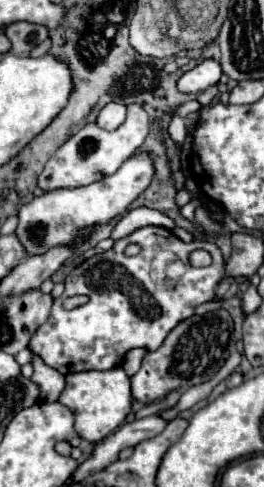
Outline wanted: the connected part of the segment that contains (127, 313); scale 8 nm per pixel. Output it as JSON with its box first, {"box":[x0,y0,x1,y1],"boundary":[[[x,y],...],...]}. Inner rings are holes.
{"box":[28,228,224,374],"boundary":[[[140,228],[134,234],[116,240],[110,250],[88,258],[72,270],[72,274],[66,278],[64,294],[54,300],[50,318],[36,330],[28,348],[30,352],[40,354],[48,366],[62,374],[82,370],[110,370],[118,366],[126,352],[136,346],[156,350],[178,322],[194,314],[194,308],[198,304],[212,300],[214,288],[224,276],[222,270],[224,258],[214,242],[194,240],[192,244],[186,244],[166,228]],[[130,242],[136,242],[142,248],[142,252],[134,258],[124,256],[124,248]],[[196,248],[208,250],[212,256],[212,264],[208,268],[188,268],[190,272],[178,280],[174,290],[158,290],[150,278],[150,262],[154,254],[158,250],[172,250],[184,260],[186,266],[190,266],[188,256]],[[74,294],[88,296],[88,304],[66,312],[62,308],[62,302]]]}

